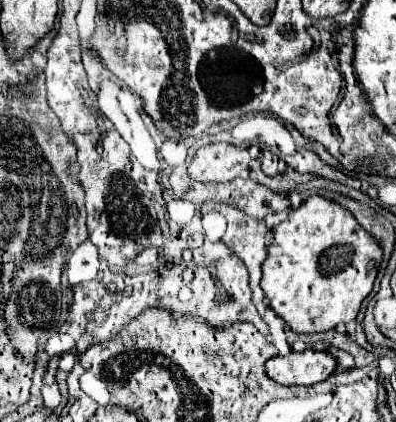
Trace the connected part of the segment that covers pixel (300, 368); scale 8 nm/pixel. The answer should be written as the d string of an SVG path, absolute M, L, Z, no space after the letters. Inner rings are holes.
M302 350L286 356L274 356L266 362L266 374L278 384L312 386L336 372L336 356L326 350Z

